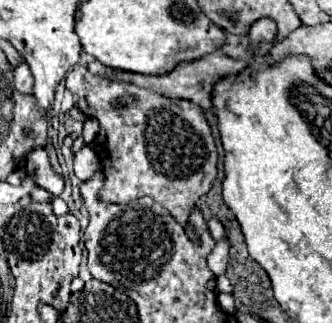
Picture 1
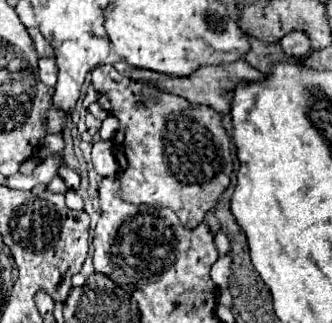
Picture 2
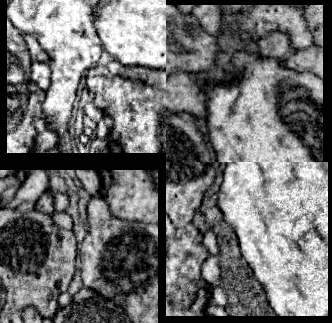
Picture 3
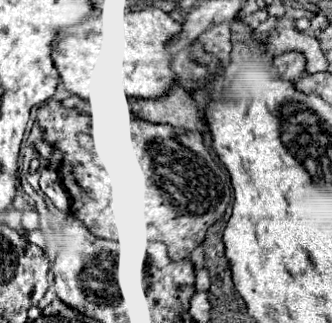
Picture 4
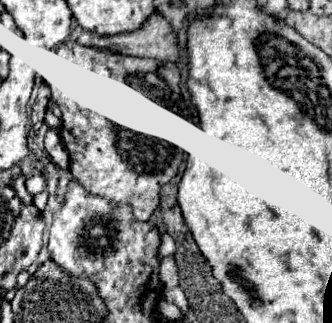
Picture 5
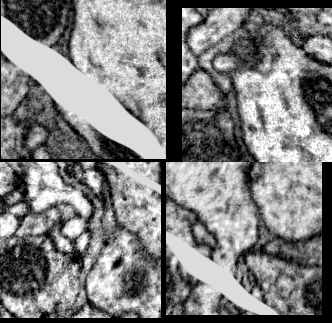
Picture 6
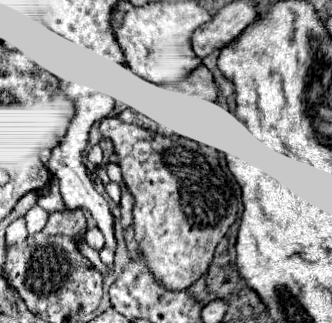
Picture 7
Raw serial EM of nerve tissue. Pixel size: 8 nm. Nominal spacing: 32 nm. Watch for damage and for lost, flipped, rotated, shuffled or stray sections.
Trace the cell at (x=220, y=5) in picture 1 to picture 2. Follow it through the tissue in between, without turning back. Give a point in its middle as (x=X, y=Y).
(x=270, y=20)

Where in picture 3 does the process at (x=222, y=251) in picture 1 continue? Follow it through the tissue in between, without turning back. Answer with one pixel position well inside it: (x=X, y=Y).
(x=211, y=266)

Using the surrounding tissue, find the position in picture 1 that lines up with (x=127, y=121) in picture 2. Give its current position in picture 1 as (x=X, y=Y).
(x=107, y=122)

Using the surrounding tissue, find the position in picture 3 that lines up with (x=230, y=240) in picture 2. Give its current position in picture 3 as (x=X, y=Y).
(x=221, y=236)

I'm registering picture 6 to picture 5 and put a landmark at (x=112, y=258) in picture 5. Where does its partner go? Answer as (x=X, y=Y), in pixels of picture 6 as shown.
(x=147, y=303)

